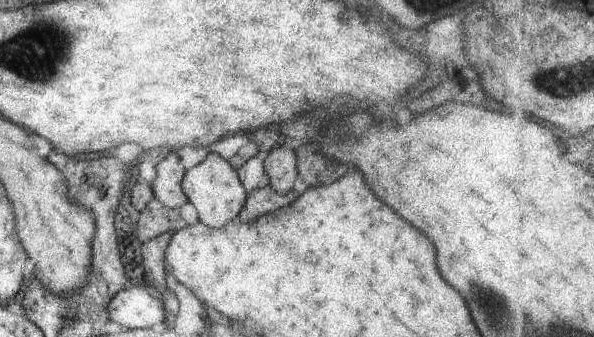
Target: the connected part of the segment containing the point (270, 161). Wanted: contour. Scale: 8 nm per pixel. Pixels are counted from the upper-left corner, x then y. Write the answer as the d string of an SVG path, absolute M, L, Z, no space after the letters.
M276 145L264 158L263 168L268 176L268 185L277 194L285 194L292 190L298 174L296 154L291 149Z

